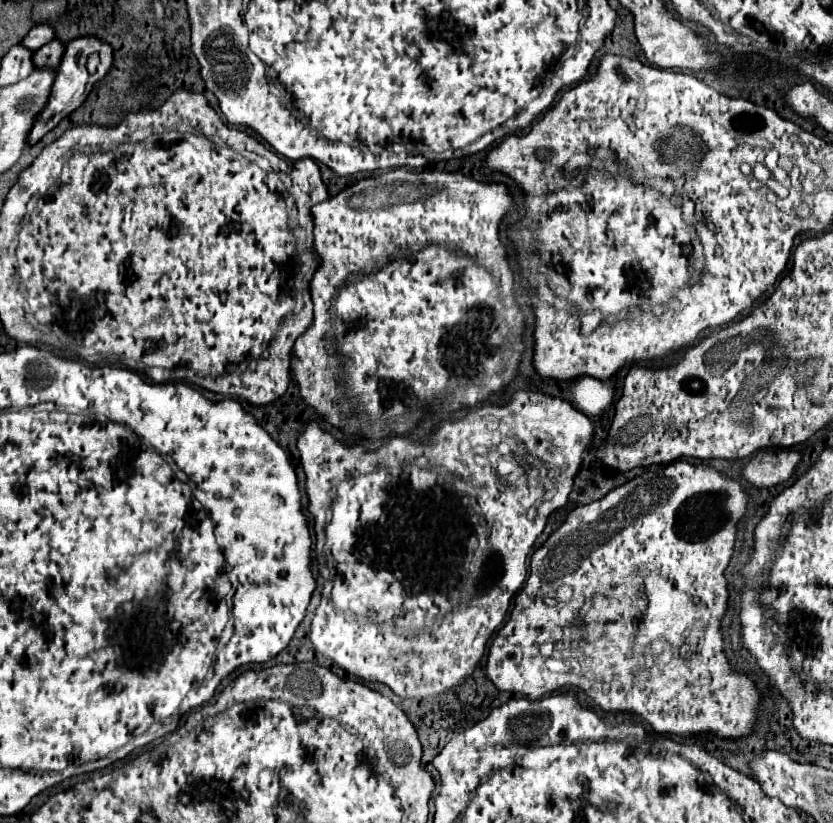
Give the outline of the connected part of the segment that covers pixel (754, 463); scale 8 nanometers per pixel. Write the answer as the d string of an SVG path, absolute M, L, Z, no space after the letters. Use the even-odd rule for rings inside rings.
M762 450L742 468L742 478L758 488L782 484L792 476L800 456L794 450Z

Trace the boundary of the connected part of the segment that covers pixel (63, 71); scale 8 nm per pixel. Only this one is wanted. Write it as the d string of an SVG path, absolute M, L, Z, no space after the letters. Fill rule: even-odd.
M80 36L80 38L74 38L74 40L68 42L64 58L62 58L62 62L58 66L58 74L56 74L54 86L52 86L52 98L48 100L46 110L42 110L40 120L36 120L36 126L32 128L30 144L36 144L46 132L50 132L62 118L66 118L70 112L74 112L88 98L88 94L94 88L94 84L100 82L108 74L108 70L112 66L112 60L114 60L112 52L114 52L112 46L108 42L104 42L102 38L98 38L98 36ZM92 52L100 52L100 64L98 64L98 68L94 72L88 72L86 58Z

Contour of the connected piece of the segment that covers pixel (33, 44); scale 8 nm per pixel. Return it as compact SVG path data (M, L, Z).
M40 22L40 24L36 24L36 26L26 34L26 38L22 40L22 44L28 46L30 50L38 50L40 46L48 44L48 42L54 40L54 38L56 38L54 26L52 26L50 22Z

